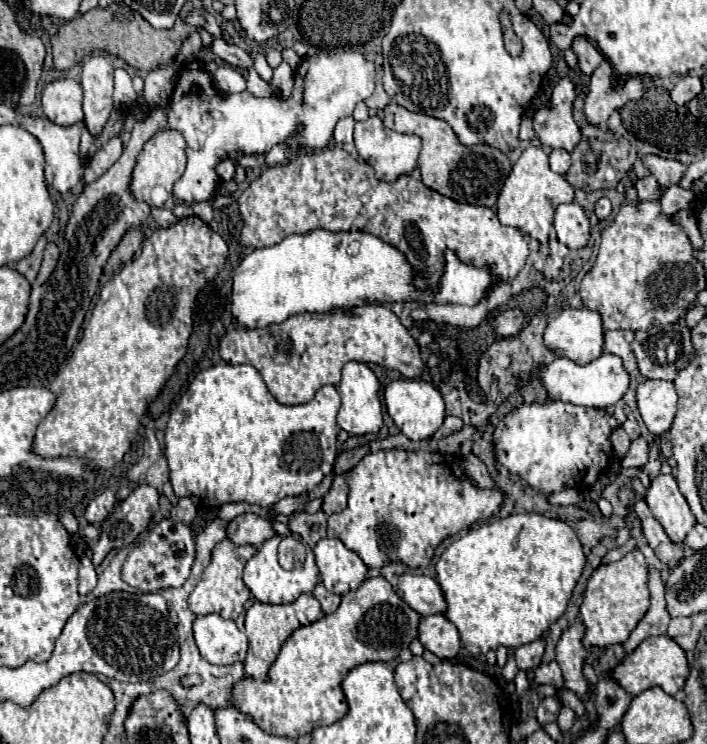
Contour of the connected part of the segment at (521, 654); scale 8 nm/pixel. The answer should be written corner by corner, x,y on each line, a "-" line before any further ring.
544,639
518,647
514,655
516,655
516,663
518,663
520,671
530,671
530,669
538,667
542,663
542,655
544,655

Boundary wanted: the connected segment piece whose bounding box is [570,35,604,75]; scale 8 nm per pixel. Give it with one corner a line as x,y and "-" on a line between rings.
578,35
574,37
572,41
572,51
576,53
578,57
578,67
586,73
586,75
592,75
592,71
604,61
604,55
588,41
586,35

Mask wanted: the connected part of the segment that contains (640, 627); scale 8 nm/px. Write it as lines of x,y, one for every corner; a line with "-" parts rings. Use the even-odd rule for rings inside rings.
650,571
650,609
648,613
642,617
642,621
636,625
636,629
632,631
632,635
628,637
628,641
622,645
624,647
624,655
632,653
644,639
654,637
654,635
664,635
670,623
670,615
666,609
666,601
664,601
664,583
660,579
658,571

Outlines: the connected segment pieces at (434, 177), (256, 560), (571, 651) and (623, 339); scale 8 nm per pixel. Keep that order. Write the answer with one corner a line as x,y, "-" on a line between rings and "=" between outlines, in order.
390,103
382,111
382,121
388,129
398,131
398,133
414,133
422,139
422,153
418,159
420,173
422,173
422,183
440,195
446,195
458,203
470,203
470,205
484,205
484,207
494,207
496,199
504,187
504,179
512,171
510,159
500,151
490,145
474,145
466,147
458,141
456,133
444,119
428,117
424,113
412,113
398,103
=
274,535
272,539
268,539
260,549
258,553
246,563
244,567
244,583
248,585
248,589
252,591
254,599
260,601
260,603
292,603
296,601
302,593
312,593
314,587
318,585
318,567
314,563
314,553
312,549
308,547
308,555
306,555
306,561
302,565
302,569
292,569
292,571
286,571
278,565
278,559
276,559
276,547
280,543
280,535
=
572,623
560,637
556,645
556,661
562,669
564,689
574,691
582,701
590,697
590,685
582,673
584,661
588,657
588,649
582,645
584,623
=
606,331
604,335
604,351
622,357
628,373
634,373
638,369
636,357
632,355
632,349
630,349
632,339
634,339
634,331

